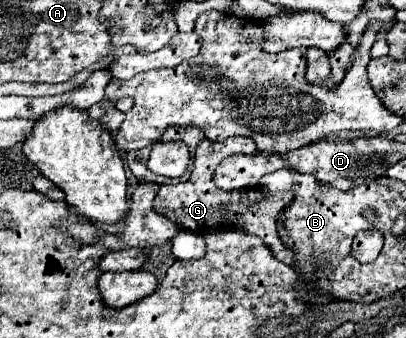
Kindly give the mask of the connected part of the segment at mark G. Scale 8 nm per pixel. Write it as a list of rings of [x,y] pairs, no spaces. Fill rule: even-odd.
[[[230,137],[222,143],[210,143],[204,139],[196,147],[194,155],[194,171],[190,173],[190,179],[186,183],[178,185],[160,185],[160,191],[154,199],[154,209],[160,215],[166,215],[184,231],[196,231],[196,233],[206,233],[206,231],[218,231],[218,229],[240,229],[246,235],[258,235],[266,241],[266,245],[274,251],[276,259],[286,263],[292,269],[298,269],[298,261],[294,259],[294,249],[284,245],[278,233],[278,221],[282,211],[292,203],[292,193],[294,191],[260,191],[260,189],[238,189],[238,191],[222,191],[214,185],[214,169],[220,165],[222,159],[230,155],[256,155],[256,147],[252,139],[248,137]],[[228,215],[238,215],[242,217],[244,225],[232,225]]]

